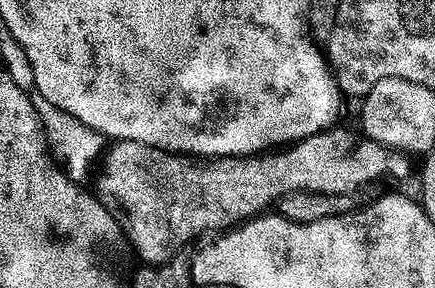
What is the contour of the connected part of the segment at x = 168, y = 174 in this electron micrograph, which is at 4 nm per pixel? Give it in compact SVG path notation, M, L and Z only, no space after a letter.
M333 125L327 131L319 131L291 145L261 151L255 155L178 155L175 151L163 151L138 141L121 139L111 144L103 158L104 172L94 186L94 191L105 209L124 230L124 238L128 240L133 252L137 256L141 255L145 264L166 263L177 258L183 252L180 250L191 239L199 240L209 233L223 233L241 223L247 223L267 212L268 205L275 204L286 193L309 191L323 195L352 195L359 187L368 187L383 179L404 179L411 173L412 163L408 160L411 158L405 152L382 145L359 130L347 131L340 126Z

